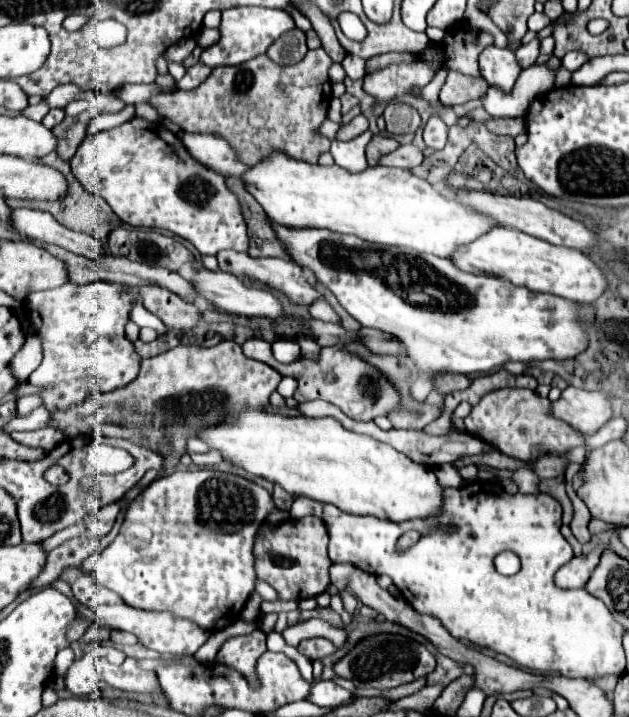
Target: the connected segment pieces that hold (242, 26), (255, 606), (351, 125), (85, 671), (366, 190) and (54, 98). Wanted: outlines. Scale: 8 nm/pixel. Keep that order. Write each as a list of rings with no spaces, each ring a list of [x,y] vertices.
[[[244,6],[244,8],[228,8],[221,12],[220,42],[216,42],[210,48],[204,48],[200,54],[200,62],[208,68],[218,66],[236,66],[246,60],[252,60],[258,54],[264,54],[268,46],[284,32],[295,28],[295,22],[284,10],[274,8],[256,8],[256,6]]]
[[[252,594],[248,598],[248,602],[246,602],[246,606],[241,612],[244,621],[253,622],[256,620],[255,618],[260,615],[260,602],[262,602],[262,598],[258,594]]]
[[[360,114],[354,120],[350,120],[348,124],[340,126],[340,130],[336,132],[336,138],[338,140],[352,140],[352,138],[356,138],[358,134],[362,134],[366,130],[368,130],[368,118],[364,114]]]
[[[84,656],[80,660],[76,660],[64,680],[66,680],[66,688],[74,694],[74,696],[90,696],[94,694],[94,676],[96,676],[96,664],[94,658]]]
[[[272,152],[264,162],[250,166],[242,174],[242,182],[246,184],[246,190],[264,208],[264,212],[278,224],[290,228],[328,228],[338,234],[354,234],[366,242],[376,242],[386,246],[406,246],[440,258],[450,256],[456,246],[476,240],[480,234],[488,232],[494,226],[482,214],[468,210],[466,206],[462,206],[452,198],[448,200],[438,190],[434,190],[426,180],[402,168],[368,166],[364,172],[350,174],[348,170],[336,164],[332,166],[308,164],[302,160],[294,160],[284,152]]]
[[[62,84],[50,92],[48,104],[50,108],[64,108],[70,100],[80,100],[80,98],[86,98],[86,90],[74,84]]]

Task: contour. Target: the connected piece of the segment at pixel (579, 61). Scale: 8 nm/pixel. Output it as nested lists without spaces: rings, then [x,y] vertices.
[[[570,52],[570,54],[566,54],[566,56],[562,58],[562,66],[568,68],[570,72],[574,72],[574,70],[578,70],[586,60],[588,60],[588,56],[586,56],[584,52]]]

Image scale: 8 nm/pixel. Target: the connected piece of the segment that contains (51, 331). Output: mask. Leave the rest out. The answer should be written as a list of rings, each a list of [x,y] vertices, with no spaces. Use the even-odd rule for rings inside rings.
[[[92,282],[92,284],[62,284],[54,290],[32,292],[26,296],[26,308],[32,314],[30,322],[34,330],[42,336],[44,346],[44,360],[42,364],[30,374],[28,382],[42,384],[44,392],[44,406],[46,410],[66,410],[72,404],[82,402],[86,396],[94,392],[112,392],[116,388],[126,386],[138,376],[140,370],[140,356],[134,352],[130,340],[126,340],[124,326],[130,320],[130,308],[138,296],[134,288],[130,294],[120,294],[120,284],[112,282]]]

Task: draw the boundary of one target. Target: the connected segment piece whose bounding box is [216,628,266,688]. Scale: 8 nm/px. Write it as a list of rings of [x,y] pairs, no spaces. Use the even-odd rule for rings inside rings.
[[[256,628],[252,634],[230,638],[216,654],[216,662],[234,668],[250,682],[250,686],[256,688],[258,686],[256,660],[264,652],[266,652],[266,634],[260,628]]]

